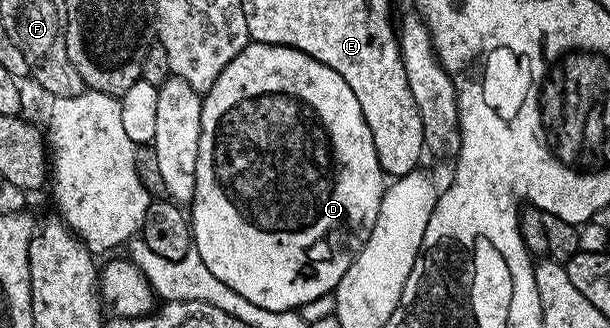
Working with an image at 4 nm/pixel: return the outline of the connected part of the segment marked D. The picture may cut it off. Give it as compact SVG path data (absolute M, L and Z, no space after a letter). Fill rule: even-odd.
M250 41L225 66L223 73L219 73L215 85L204 92L201 101L199 157L195 165L195 193L191 204L193 246L199 257L203 257L203 265L207 265L207 269L211 269L211 273L215 273L223 285L231 285L239 297L247 297L251 305L272 311L297 311L309 301L336 291L343 273L347 273L361 244L367 241L375 225L375 217L379 217L379 205L383 201L386 186L387 176L379 165L371 129L363 117L363 109L355 93L351 93L351 85L347 85L347 81L343 81L335 69L323 65L315 57L283 45Z

